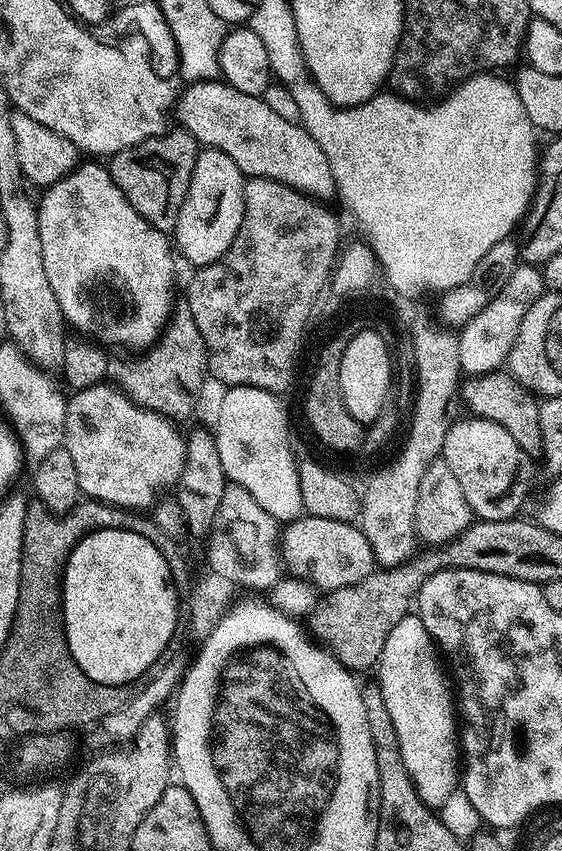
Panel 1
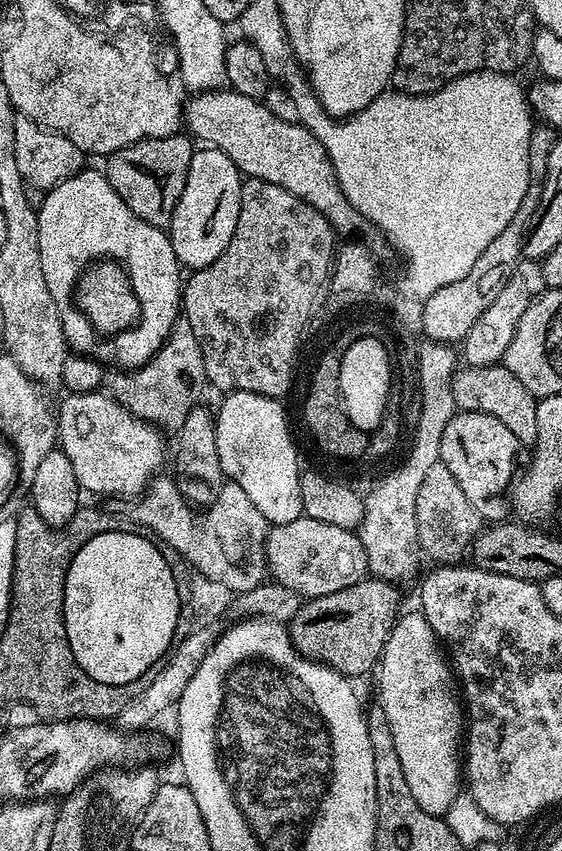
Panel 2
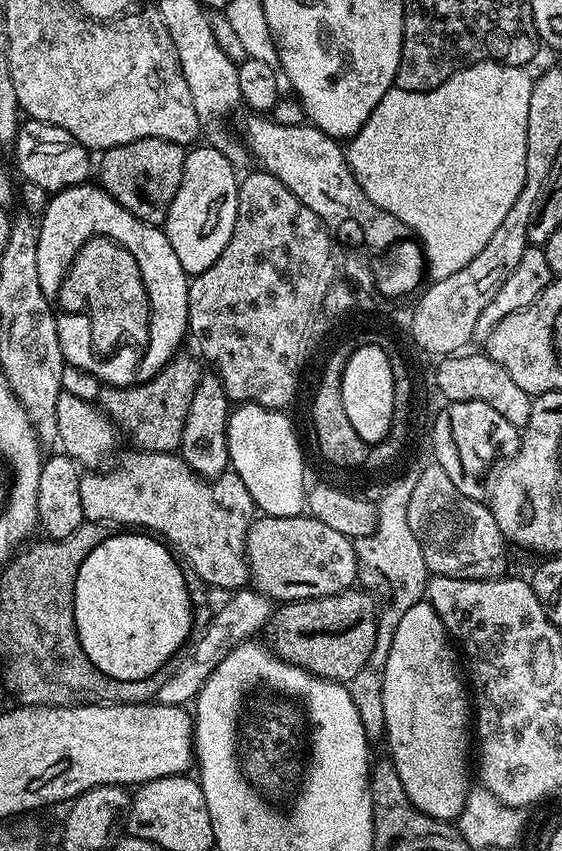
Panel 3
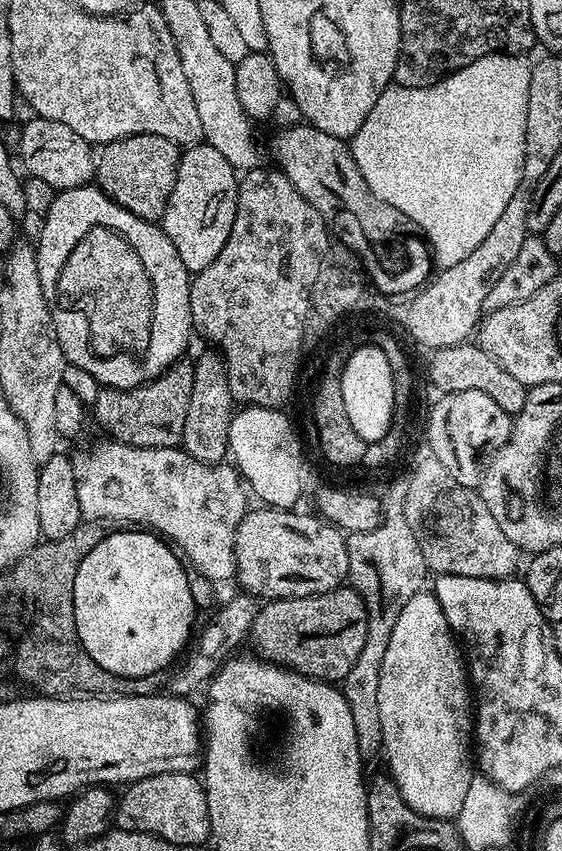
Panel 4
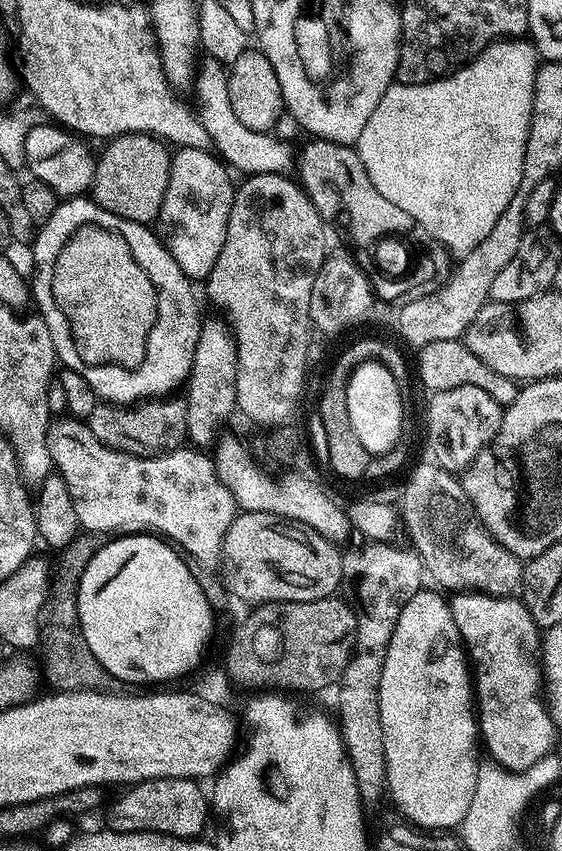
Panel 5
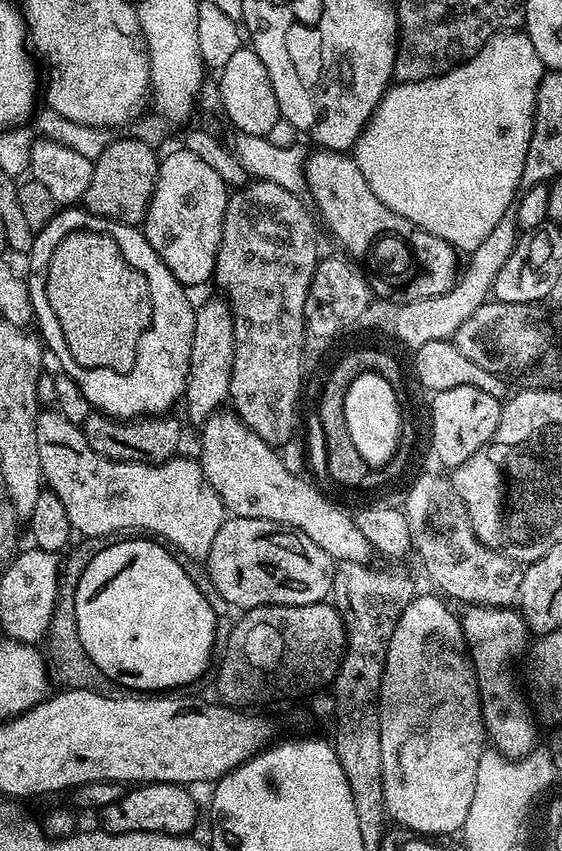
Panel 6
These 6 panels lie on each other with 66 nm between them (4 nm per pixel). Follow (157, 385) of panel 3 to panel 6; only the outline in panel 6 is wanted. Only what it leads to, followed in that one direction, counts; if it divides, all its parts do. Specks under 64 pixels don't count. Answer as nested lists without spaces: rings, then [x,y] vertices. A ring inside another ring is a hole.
[[[93,410],[82,426],[86,440],[98,454],[111,460],[134,462],[135,464],[164,464],[173,459],[180,448],[180,424],[172,414],[141,416],[130,420],[117,420]]]

